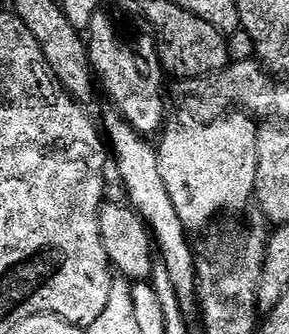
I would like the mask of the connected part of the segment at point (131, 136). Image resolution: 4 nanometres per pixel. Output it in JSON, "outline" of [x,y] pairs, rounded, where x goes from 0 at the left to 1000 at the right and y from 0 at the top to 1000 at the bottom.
{"outline":[[[388,329],[370,341],[360,395],[374,410],[377,440],[388,446],[391,476],[394,467],[408,476],[408,515],[422,524],[422,551],[436,560],[439,581],[450,584],[446,608],[505,662],[543,751],[554,757],[557,787],[574,817],[588,823],[606,868],[619,880],[668,877],[678,862],[678,743],[657,734],[657,719],[644,710],[647,671],[609,635],[595,581],[581,575],[581,557],[571,554],[567,521],[547,482],[543,440],[478,395],[436,347],[408,329]]]}

